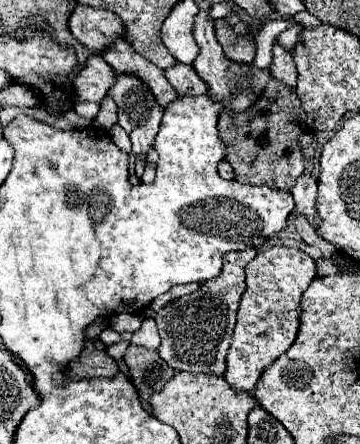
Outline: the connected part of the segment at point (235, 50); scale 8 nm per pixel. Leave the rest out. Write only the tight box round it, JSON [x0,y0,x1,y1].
[219,19,257,63]

